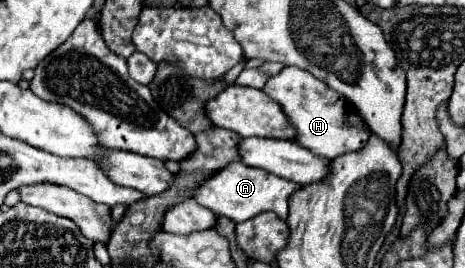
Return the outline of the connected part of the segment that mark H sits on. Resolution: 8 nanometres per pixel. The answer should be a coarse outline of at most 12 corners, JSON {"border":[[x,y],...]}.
{"border":[[298,67],[264,91],[296,135],[334,159],[364,143],[348,127],[346,99]]}

